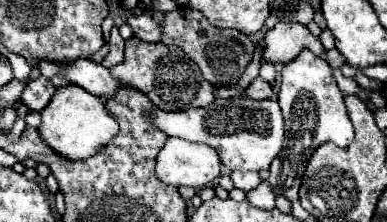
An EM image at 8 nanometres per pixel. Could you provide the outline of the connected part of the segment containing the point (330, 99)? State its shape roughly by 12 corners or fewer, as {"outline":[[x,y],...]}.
{"outline":[[324,58],[282,66],[282,154],[274,196],[296,202],[310,152],[346,148],[354,128]]}

